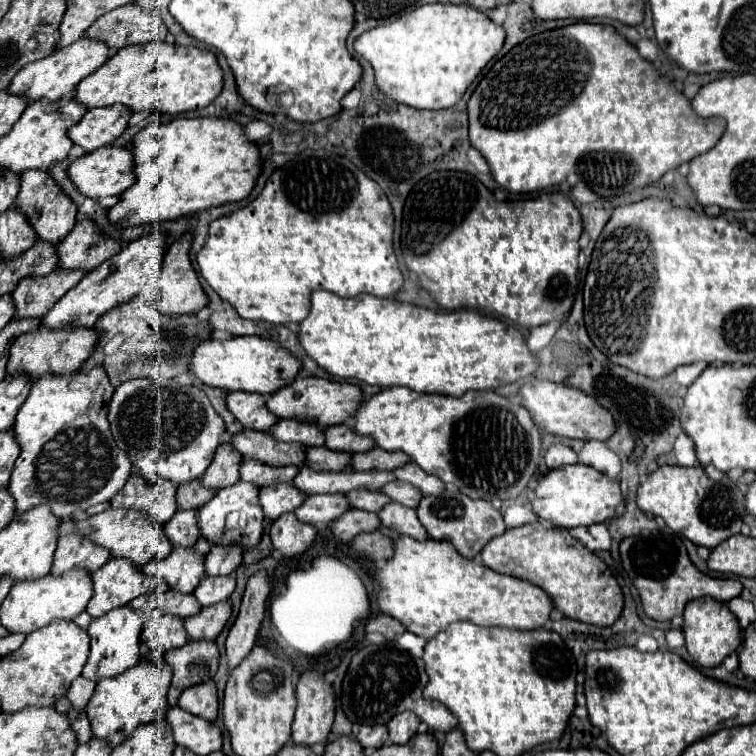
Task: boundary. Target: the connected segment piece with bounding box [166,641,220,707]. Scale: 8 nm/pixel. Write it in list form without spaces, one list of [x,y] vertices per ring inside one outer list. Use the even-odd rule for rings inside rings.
[[[190,641],[180,649],[170,649],[166,653],[166,661],[172,667],[172,685],[168,691],[170,707],[178,705],[178,697],[186,687],[192,687],[200,681],[208,681],[216,675],[220,663],[220,651],[214,641]],[[196,667],[206,669],[206,675],[200,675]],[[192,671],[194,677],[192,677]]]

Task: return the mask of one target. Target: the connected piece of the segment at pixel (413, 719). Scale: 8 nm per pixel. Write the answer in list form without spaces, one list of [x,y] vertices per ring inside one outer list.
[[[398,713],[396,717],[392,717],[392,721],[388,721],[392,743],[406,743],[416,733],[418,725],[420,717],[416,717],[414,713]]]

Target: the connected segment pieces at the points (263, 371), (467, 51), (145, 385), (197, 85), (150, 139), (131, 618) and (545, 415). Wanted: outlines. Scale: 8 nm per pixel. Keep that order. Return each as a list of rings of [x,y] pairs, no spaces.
[[[256,335],[232,337],[228,341],[204,341],[196,345],[190,357],[190,373],[194,373],[202,383],[226,391],[250,391],[260,395],[272,395],[274,391],[292,383],[300,367],[300,359],[284,349],[280,343]]]
[[[432,3],[386,18],[382,25],[360,35],[354,43],[354,49],[358,55],[370,61],[376,73],[378,89],[390,99],[414,109],[448,109],[462,99],[476,75],[502,49],[504,39],[504,27],[496,25],[486,13],[472,9],[472,5]]]
[[[132,379],[116,387],[114,397],[108,407],[108,421],[112,435],[122,451],[126,451],[132,461],[134,471],[146,477],[148,483],[158,483],[158,479],[168,479],[176,485],[188,483],[204,475],[210,465],[216,447],[220,445],[220,435],[226,431],[224,419],[214,411],[206,393],[194,385],[178,385],[174,379]]]
[[[150,41],[148,45],[130,45],[128,49],[120,49],[120,53],[112,55],[100,69],[78,83],[74,97],[88,109],[122,103],[134,113],[156,109],[176,115],[204,109],[220,95],[222,85],[224,73],[210,49]]]
[[[220,117],[174,119],[162,127],[160,143],[158,123],[150,123],[134,135],[134,161],[136,183],[108,211],[110,221],[120,227],[178,219],[224,203],[242,201],[250,195],[262,171],[258,143],[250,141],[236,121]]]
[[[122,605],[102,617],[94,617],[88,625],[92,649],[88,663],[82,669],[82,675],[92,681],[100,681],[100,677],[114,677],[118,673],[124,673],[124,669],[136,665],[140,661],[140,633],[146,619],[148,619],[146,611],[132,609],[130,605]]]
[[[534,379],[524,383],[522,391],[522,405],[530,411],[534,423],[548,433],[554,435],[564,435],[570,439],[582,439],[582,441],[606,441],[614,431],[616,431],[616,421],[608,409],[604,409],[594,397],[586,395],[584,391],[564,385],[564,383],[552,383],[544,379]]]

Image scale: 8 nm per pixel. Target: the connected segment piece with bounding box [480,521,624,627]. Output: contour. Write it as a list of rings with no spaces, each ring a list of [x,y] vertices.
[[[540,521],[506,529],[504,535],[494,537],[480,553],[486,567],[506,573],[542,587],[554,601],[556,609],[566,617],[608,627],[624,609],[624,593],[608,569],[608,565],[588,551],[568,529],[544,529]]]

